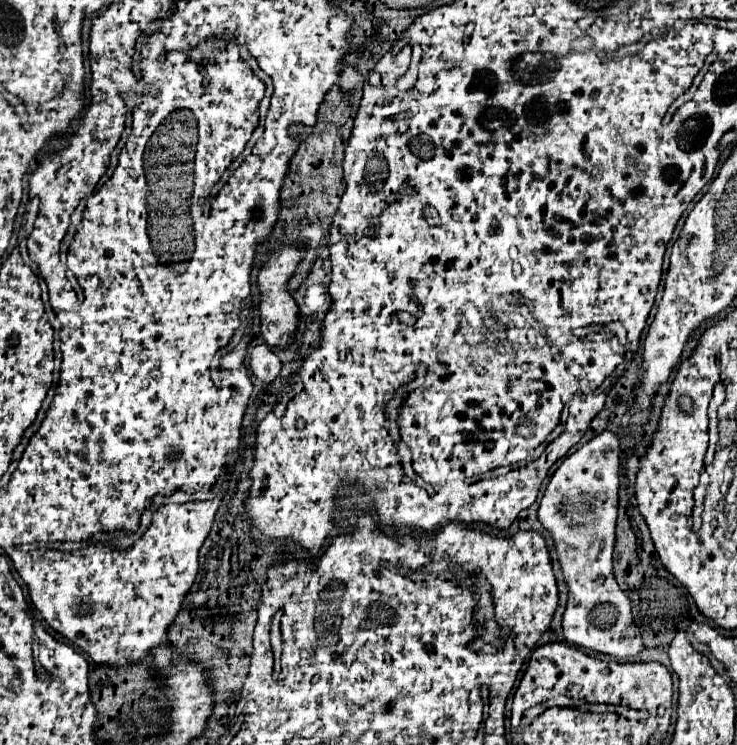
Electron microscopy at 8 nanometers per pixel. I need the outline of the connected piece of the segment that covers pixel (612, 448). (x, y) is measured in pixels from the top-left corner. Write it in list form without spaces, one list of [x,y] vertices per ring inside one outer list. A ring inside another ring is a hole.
[[[601,433],[565,457],[543,493],[537,517],[553,537],[569,589],[567,609],[561,621],[565,641],[627,659],[643,651],[643,641],[631,617],[629,597],[613,577],[611,561],[618,515],[620,453],[617,435]]]

